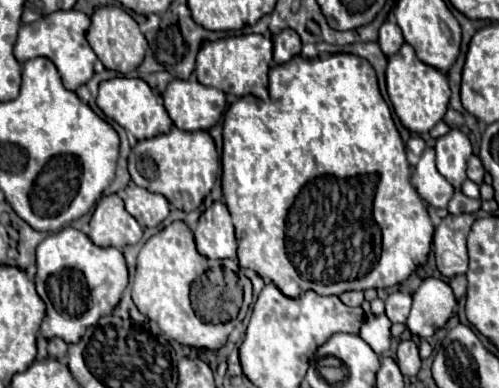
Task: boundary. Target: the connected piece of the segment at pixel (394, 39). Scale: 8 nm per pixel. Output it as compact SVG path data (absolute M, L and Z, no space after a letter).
M387 20L381 30L379 30L379 46L385 52L385 56L393 56L401 46L403 46L403 34L399 30L399 26L395 24L395 20Z

